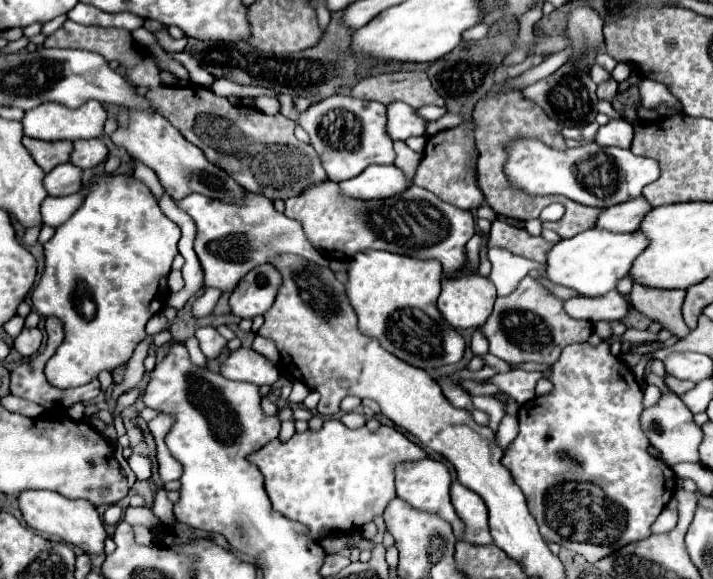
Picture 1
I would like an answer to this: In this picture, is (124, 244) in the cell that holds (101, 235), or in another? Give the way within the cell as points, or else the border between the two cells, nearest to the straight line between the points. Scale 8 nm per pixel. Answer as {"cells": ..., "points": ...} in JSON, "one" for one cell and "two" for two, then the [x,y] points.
{"cells":"one","points":[[111,243]]}

